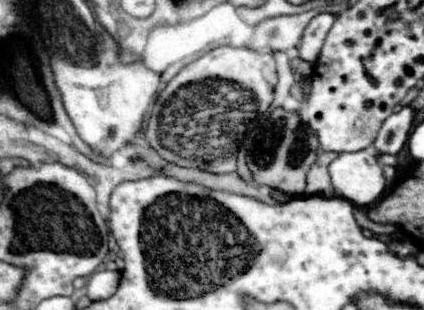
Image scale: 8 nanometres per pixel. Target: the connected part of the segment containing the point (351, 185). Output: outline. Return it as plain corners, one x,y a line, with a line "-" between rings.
375,149
341,153
329,165
331,183
337,197
353,201
357,207
373,205
387,187
383,167
377,161

